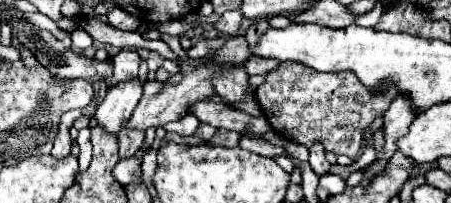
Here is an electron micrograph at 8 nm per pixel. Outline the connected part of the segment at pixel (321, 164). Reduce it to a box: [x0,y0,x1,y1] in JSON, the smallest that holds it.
[310,143,330,177]

